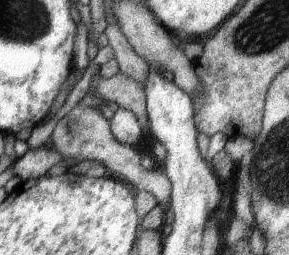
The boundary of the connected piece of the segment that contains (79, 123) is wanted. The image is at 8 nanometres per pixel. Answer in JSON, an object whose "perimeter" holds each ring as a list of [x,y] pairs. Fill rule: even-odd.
{"perimeter":[[[77,104],[57,122],[55,131],[50,138],[57,153],[69,160],[69,166],[73,162],[78,163],[84,160],[101,162],[113,175],[124,179],[128,184],[133,184],[137,191],[149,192],[156,199],[157,205],[167,215],[168,209],[165,209],[165,206],[169,204],[169,194],[172,194],[172,182],[169,182],[168,176],[165,176],[165,172],[160,167],[151,170],[143,168],[141,165],[143,152],[116,140],[116,137],[112,134],[111,122],[104,118],[98,105],[84,107]]]}

